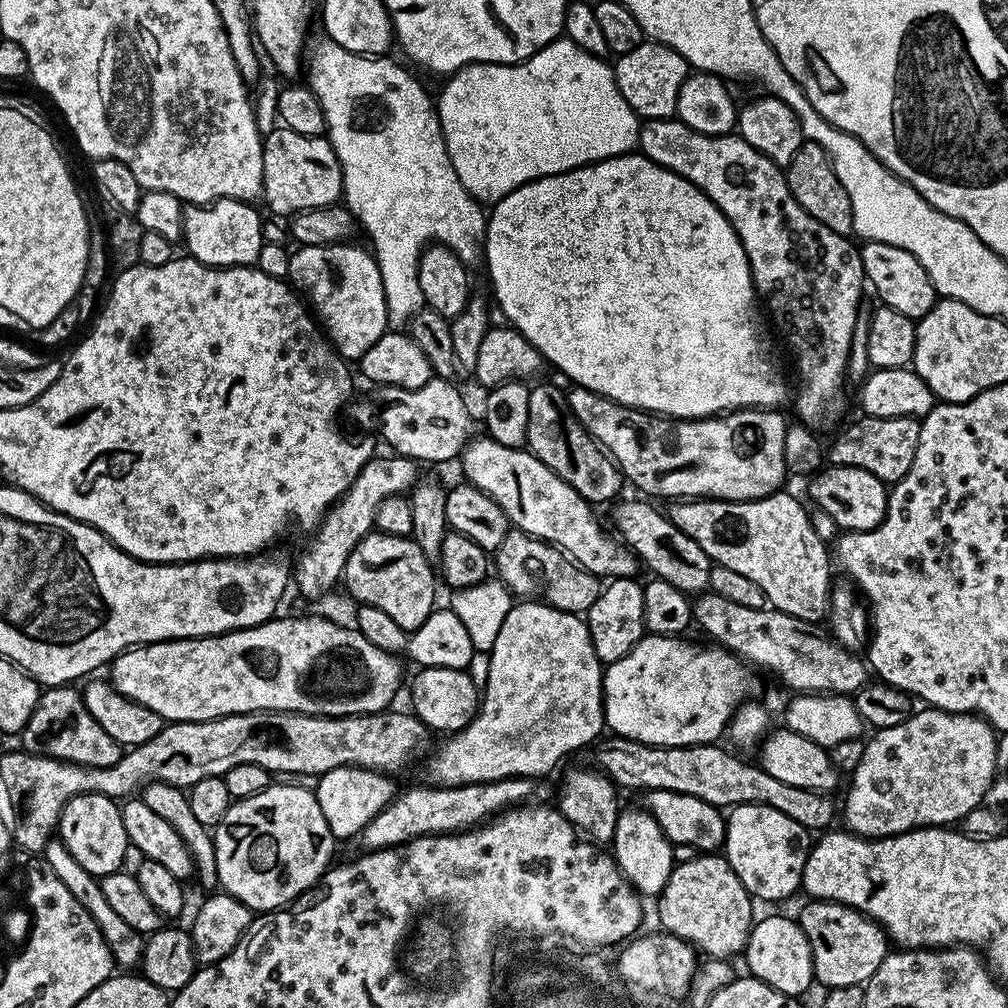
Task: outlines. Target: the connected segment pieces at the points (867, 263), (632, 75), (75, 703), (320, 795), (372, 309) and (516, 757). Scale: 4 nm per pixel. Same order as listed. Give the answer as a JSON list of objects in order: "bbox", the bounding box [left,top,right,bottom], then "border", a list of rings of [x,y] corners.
[{"bbox":[860,240,938,322],"border":[[[869,240],[860,248],[860,261],[864,267],[867,287],[876,291],[883,307],[898,310],[898,314],[906,314],[906,318],[914,322],[930,314],[938,299],[936,287],[934,282],[930,282],[930,274],[926,274],[922,262],[918,262],[918,258],[910,254],[910,250],[902,250],[886,242]]]},{"bbox":[614,42,690,120],"border":[[[645,42],[634,46],[634,50],[630,50],[626,54],[616,56],[614,71],[616,74],[616,85],[622,94],[622,98],[626,98],[626,102],[630,102],[630,106],[636,111],[637,116],[644,120],[666,120],[676,116],[678,90],[682,90],[682,82],[690,75],[690,65],[684,61],[682,54],[678,54],[665,44]]]},{"bbox":[22,687,122,768],"border":[[[45,687],[41,691],[38,706],[34,706],[34,714],[30,714],[30,722],[26,722],[22,733],[23,751],[65,760],[68,764],[86,764],[90,768],[105,768],[118,762],[122,745],[94,722],[94,714],[86,710],[83,695],[72,688],[75,687]]]},{"bbox":[314,768,398,841],"border":[[[335,768],[315,781],[314,791],[322,818],[326,818],[337,841],[359,837],[364,827],[389,804],[398,792],[392,780],[391,775],[371,772],[369,768]]]},{"bbox":[287,243,390,362],"border":[[[352,243],[309,244],[297,247],[297,252],[293,251],[288,258],[287,279],[306,297],[311,311],[318,317],[323,331],[338,349],[341,357],[348,362],[358,362],[362,354],[366,354],[366,350],[374,346],[374,342],[378,342],[378,338],[382,338],[384,332],[389,331],[390,325],[380,267],[376,265],[375,255],[367,247],[359,248]]]},{"bbox":[428,602,605,790],"border":[[[528,602],[513,603],[506,622],[502,622],[502,630],[498,630],[498,638],[494,638],[494,646],[488,653],[489,680],[482,689],[476,715],[461,732],[449,735],[445,739],[448,741],[436,753],[431,753],[428,776],[433,785],[456,790],[461,784],[541,778],[554,771],[563,756],[579,748],[587,749],[597,739],[595,736],[605,731],[602,665],[598,654],[594,654],[587,623],[577,613],[563,612],[547,602],[524,603]]]}]

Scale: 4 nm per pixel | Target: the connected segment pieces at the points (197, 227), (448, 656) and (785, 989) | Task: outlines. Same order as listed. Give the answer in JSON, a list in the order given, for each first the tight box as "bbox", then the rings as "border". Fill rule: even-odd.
[{"bbox":[182,200,265,268],"border":[[[216,200],[213,204],[185,207],[182,244],[188,247],[187,255],[212,268],[247,268],[255,265],[265,242],[262,238],[262,215],[252,207],[256,206],[242,200]]]},{"bbox":[356,605,475,669],"border":[[[361,605],[357,611],[359,611],[358,622],[356,622],[357,629],[368,641],[373,642],[379,649],[393,654],[401,654],[400,652],[406,649],[407,654],[419,667],[467,669],[475,652],[466,626],[462,625],[461,619],[454,614],[451,608],[435,609],[428,616],[426,622],[410,635],[404,628],[398,626],[388,614],[378,610],[377,607]],[[407,636],[411,636],[409,641]]]},{"bbox":[742,916,814,998],"border":[[[764,916],[755,921],[752,926],[752,932],[748,935],[748,944],[744,947],[742,960],[748,963],[748,968],[753,977],[761,980],[764,984],[769,984],[774,990],[793,998],[803,997],[803,992],[808,987],[813,987],[814,977],[812,974],[812,951],[810,942],[806,934],[802,931],[799,923],[788,916]]]}]

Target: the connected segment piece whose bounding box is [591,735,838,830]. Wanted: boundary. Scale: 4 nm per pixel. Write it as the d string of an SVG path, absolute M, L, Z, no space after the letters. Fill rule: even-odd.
M613 735L611 739L605 744L597 743L591 749L591 763L621 789L644 788L690 794L721 810L731 810L738 804L769 804L774 810L782 810L786 818L794 818L794 822L809 830L827 829L832 815L838 812L837 805L836 808L832 805L831 795L778 782L778 778L760 767L759 763L743 764L738 757L719 748L721 745L716 742L663 748L657 744L628 740L625 736Z

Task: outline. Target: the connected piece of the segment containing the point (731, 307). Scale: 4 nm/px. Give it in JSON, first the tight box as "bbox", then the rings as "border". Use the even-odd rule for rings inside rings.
{"bbox":[482,151,790,420],"border":[[[639,151],[599,160],[562,174],[543,176],[506,194],[506,198],[491,205],[486,220],[486,235],[482,241],[482,256],[488,259],[488,276],[492,279],[496,300],[508,319],[505,321],[522,333],[539,350],[545,361],[552,364],[555,371],[565,372],[573,385],[588,388],[627,408],[658,416],[671,416],[673,420],[703,420],[741,408],[776,410],[781,407],[779,404],[787,400],[789,403],[790,384],[788,388],[772,357],[769,325],[762,315],[746,250],[736,236],[736,231],[705,192]]]}

